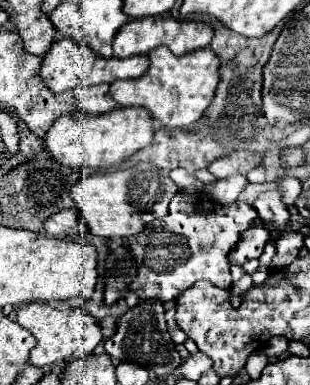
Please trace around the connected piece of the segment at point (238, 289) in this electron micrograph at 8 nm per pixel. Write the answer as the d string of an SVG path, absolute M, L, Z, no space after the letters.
M245 273L239 281L235 281L235 283L231 285L231 289L229 289L229 291L231 291L231 295L233 295L233 297L231 297L233 307L237 307L237 305L241 303L241 295L243 295L251 285L253 285L253 279L251 279L251 275L249 275L249 273Z

